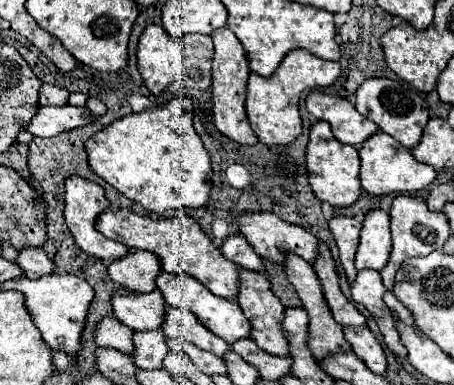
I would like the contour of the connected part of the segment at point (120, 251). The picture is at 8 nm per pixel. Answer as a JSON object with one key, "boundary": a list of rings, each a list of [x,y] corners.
{"boundary":[[[70,176],[66,178],[66,194],[64,194],[64,200],[66,200],[66,208],[64,208],[64,218],[66,218],[66,224],[70,228],[70,232],[74,234],[74,240],[78,244],[78,248],[82,248],[84,252],[100,258],[102,262],[114,262],[118,258],[124,258],[130,250],[124,248],[120,242],[116,240],[108,240],[104,238],[104,234],[100,234],[96,230],[96,220],[102,212],[108,210],[110,202],[106,200],[104,196],[104,188],[96,182],[90,182],[86,178],[80,178],[80,176]]]}

